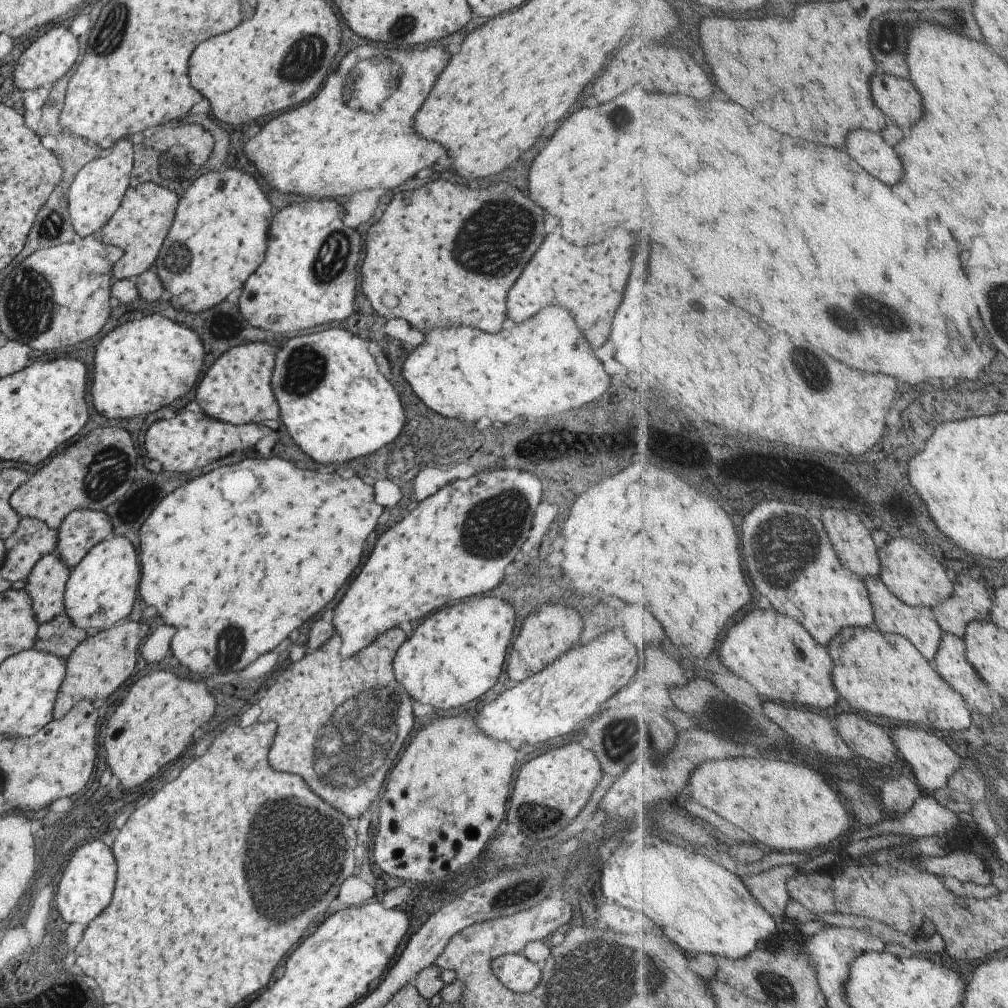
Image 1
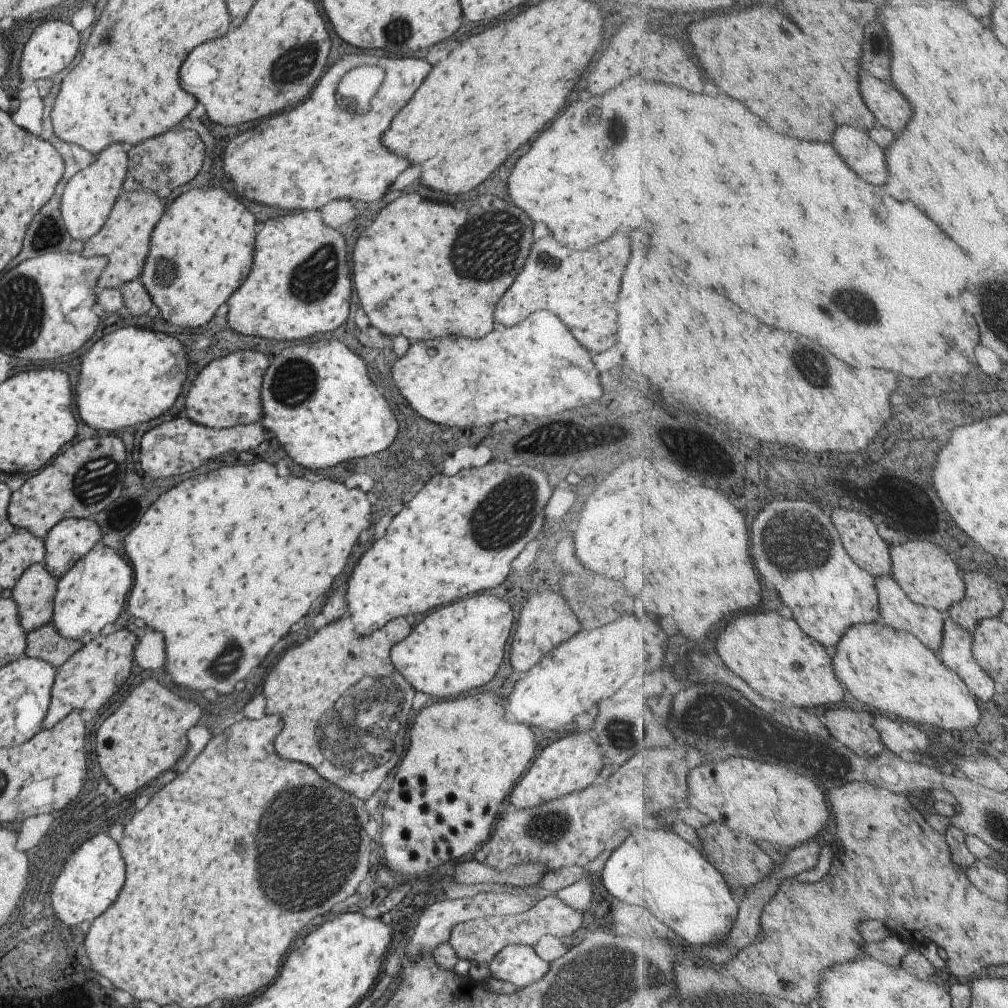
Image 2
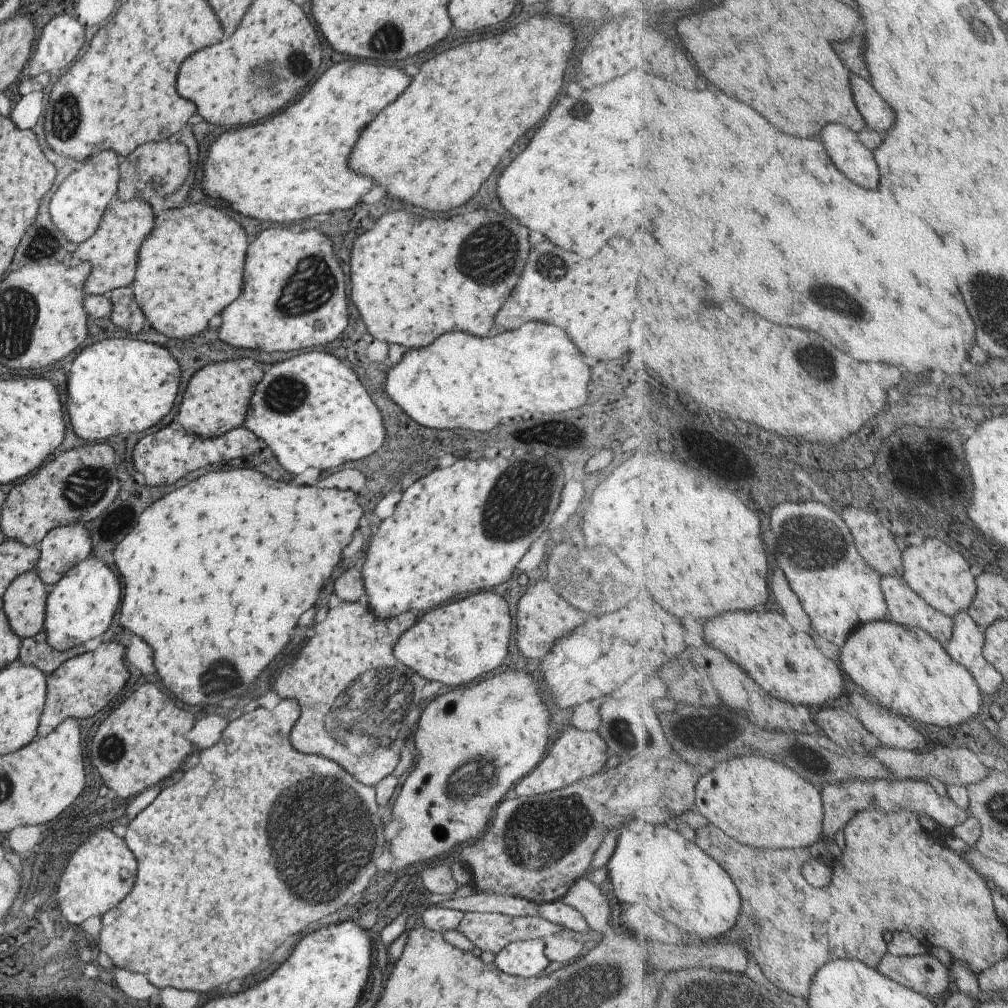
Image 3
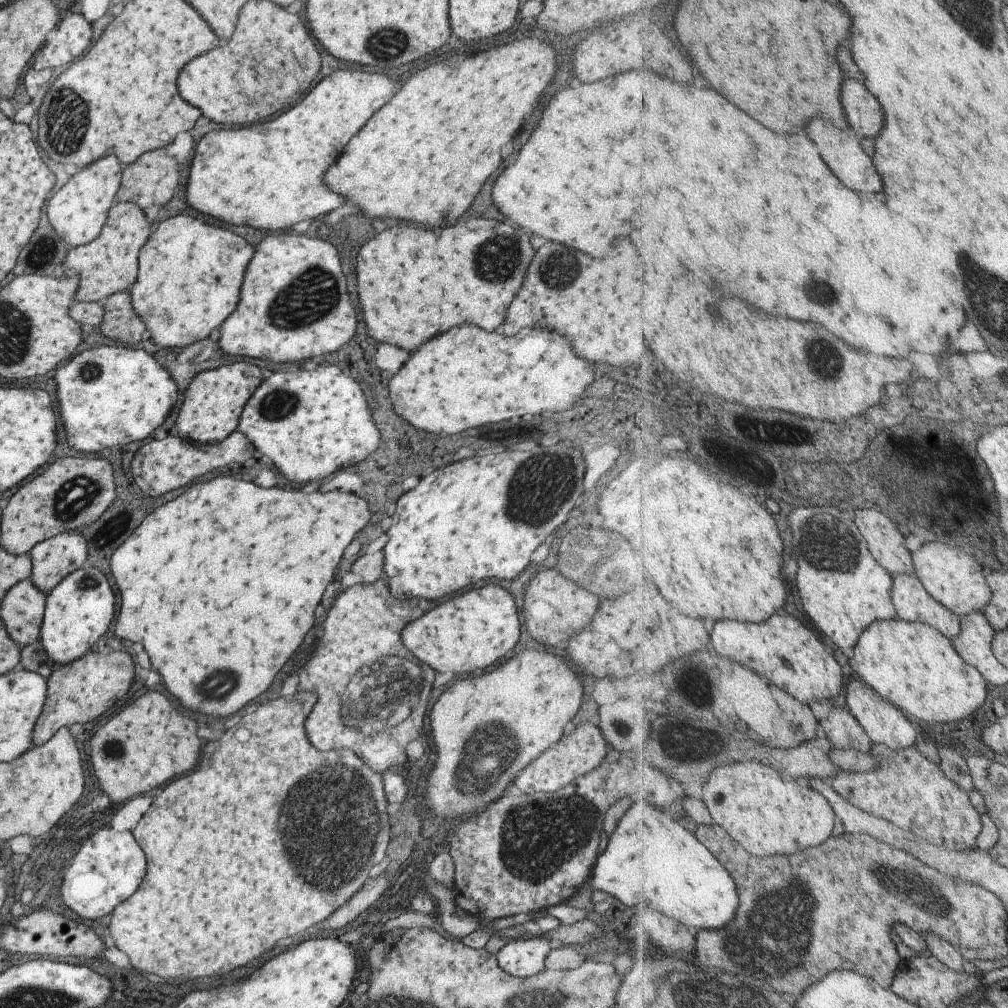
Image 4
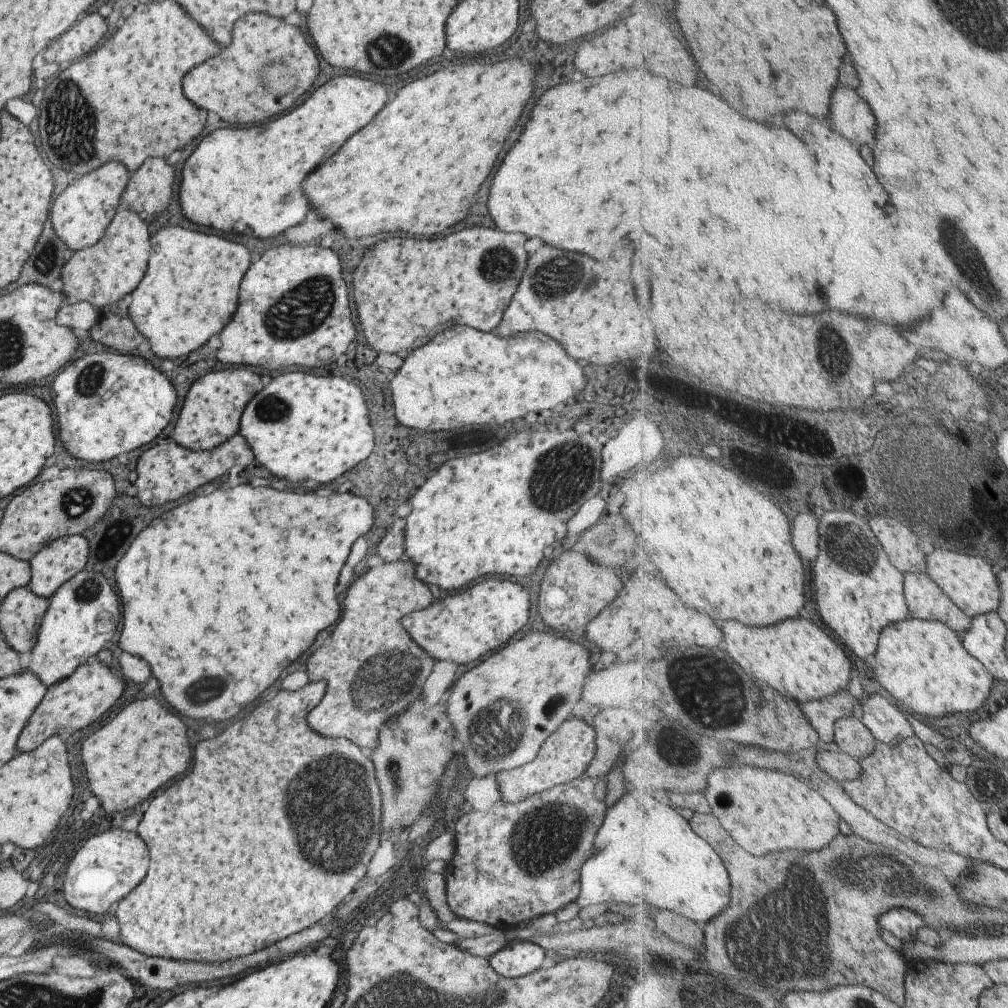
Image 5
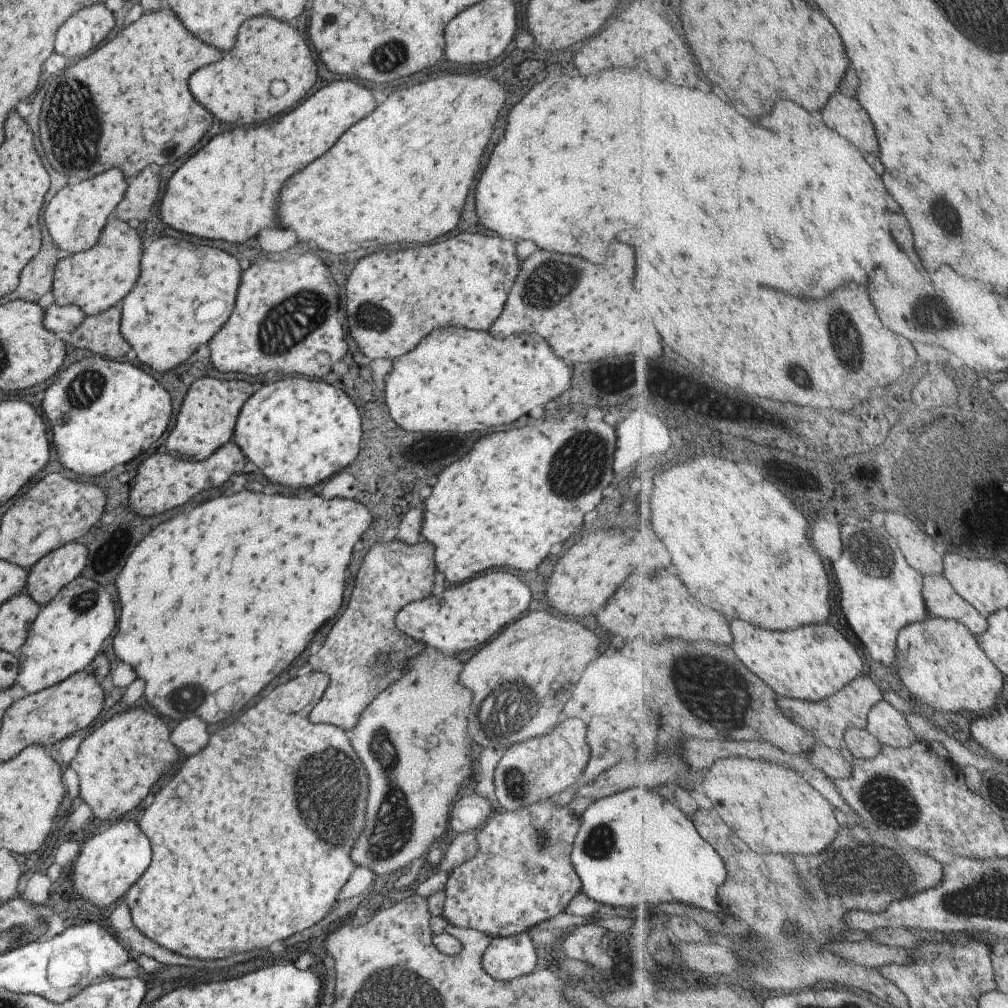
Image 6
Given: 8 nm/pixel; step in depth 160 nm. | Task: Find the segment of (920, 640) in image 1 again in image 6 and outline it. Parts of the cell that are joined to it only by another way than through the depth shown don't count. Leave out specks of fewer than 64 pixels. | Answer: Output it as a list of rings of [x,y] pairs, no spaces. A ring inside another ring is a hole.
[[[943,575],[923,576],[923,594],[933,608],[933,616],[955,618],[961,620],[965,626],[973,628],[977,634],[985,634],[989,630],[988,618],[979,614],[965,598],[959,596],[953,584]]]

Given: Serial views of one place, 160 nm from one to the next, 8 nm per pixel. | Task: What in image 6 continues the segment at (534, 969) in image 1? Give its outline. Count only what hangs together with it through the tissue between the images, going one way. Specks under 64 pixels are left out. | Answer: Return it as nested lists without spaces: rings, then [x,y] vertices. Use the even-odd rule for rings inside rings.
[[[526,933],[488,939],[481,967],[493,981],[511,981],[532,972],[537,956]]]

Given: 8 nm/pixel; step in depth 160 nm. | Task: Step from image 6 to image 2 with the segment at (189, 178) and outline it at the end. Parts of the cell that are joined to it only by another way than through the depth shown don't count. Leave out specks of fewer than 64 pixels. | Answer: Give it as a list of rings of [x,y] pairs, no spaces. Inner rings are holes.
[[[345,54],[339,60],[333,62],[321,76],[319,84],[313,88],[313,92],[295,108],[281,112],[277,116],[271,116],[267,120],[261,120],[255,128],[241,132],[239,136],[231,138],[225,146],[225,176],[233,184],[233,190],[257,204],[273,206],[287,212],[301,212],[301,210],[317,210],[323,204],[331,200],[353,200],[353,202],[375,202],[379,200],[387,190],[391,180],[397,174],[407,168],[407,162],[400,156],[394,155],[379,144],[379,134],[385,132],[389,121],[396,115],[395,112],[411,98],[411,94],[417,90],[421,80],[427,76],[429,64],[425,60],[401,60],[401,58],[375,58],[369,54]],[[363,64],[379,64],[385,70],[385,78],[381,82],[381,88],[371,98],[369,112],[357,116],[357,112],[349,112],[349,109],[341,102],[335,106],[335,86],[339,84],[341,76],[355,66]]]

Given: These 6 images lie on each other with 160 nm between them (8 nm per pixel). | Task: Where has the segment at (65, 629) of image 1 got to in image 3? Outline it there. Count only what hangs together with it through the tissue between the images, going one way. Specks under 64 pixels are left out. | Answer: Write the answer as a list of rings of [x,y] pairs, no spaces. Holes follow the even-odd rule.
[[[42,629],[34,636],[20,640],[18,661],[20,664],[37,668],[47,676],[69,658],[78,656],[83,652],[83,646],[61,651],[53,650],[53,648],[47,644],[47,640],[45,640],[45,630]]]

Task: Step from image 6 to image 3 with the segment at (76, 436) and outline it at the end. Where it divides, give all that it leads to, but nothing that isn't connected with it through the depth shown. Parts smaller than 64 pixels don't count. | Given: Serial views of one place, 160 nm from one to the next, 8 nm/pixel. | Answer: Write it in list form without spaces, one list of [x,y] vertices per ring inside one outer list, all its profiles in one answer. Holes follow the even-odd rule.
[[[106,338],[81,348],[71,360],[65,410],[75,436],[97,442],[121,432],[145,432],[173,406],[179,368],[167,350],[131,338]]]

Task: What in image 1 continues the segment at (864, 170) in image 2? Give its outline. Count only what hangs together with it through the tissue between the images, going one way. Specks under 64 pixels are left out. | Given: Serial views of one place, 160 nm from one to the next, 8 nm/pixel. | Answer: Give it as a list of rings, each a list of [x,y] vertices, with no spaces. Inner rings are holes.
[[[855,130],[847,140],[849,154],[875,178],[885,184],[897,184],[903,178],[903,164],[897,152],[875,131]]]

